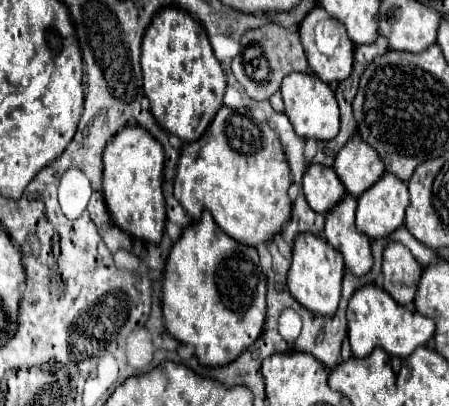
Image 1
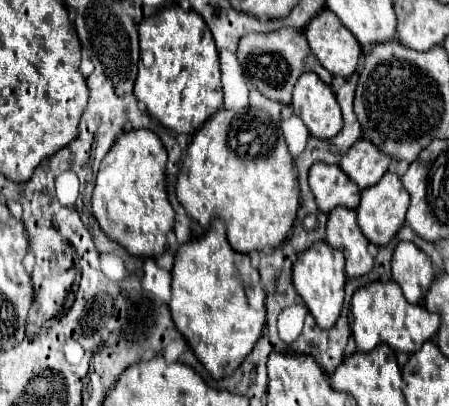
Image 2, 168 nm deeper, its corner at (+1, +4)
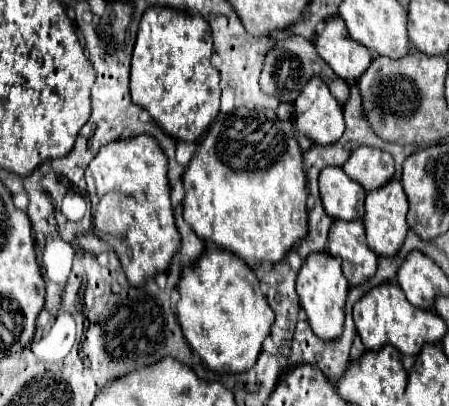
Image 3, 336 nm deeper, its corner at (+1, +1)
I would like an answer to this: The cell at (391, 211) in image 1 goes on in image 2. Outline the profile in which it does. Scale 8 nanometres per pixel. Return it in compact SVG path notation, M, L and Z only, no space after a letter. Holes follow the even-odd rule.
M387 172L375 186L361 190L361 202L357 206L357 224L365 238L375 246L385 246L405 222L405 212L409 206L409 194L395 172Z

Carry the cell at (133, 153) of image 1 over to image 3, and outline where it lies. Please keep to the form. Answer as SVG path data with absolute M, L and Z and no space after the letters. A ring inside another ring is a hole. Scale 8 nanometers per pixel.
M139 135L133 139L107 143L89 163L85 171L85 181L87 181L87 195L91 201L93 233L115 251L127 275L127 281L133 287L141 287L145 285L147 279L155 277L161 271L167 271L177 249L181 249L181 235L177 233L173 207L169 199L171 187L167 179L167 155L157 145L157 141L151 135Z

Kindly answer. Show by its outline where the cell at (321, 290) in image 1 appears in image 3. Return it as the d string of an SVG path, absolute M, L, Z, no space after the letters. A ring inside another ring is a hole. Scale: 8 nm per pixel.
M311 253L297 275L297 295L301 301L301 307L307 313L307 321L317 337L323 341L335 341L343 333L343 321L345 321L345 299L349 293L349 283L341 269L341 259L331 257L329 253Z

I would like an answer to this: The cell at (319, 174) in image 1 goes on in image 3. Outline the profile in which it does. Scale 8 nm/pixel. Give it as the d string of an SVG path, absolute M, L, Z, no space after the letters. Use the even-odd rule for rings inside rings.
M325 167L319 177L319 191L325 211L333 219L363 219L365 189L349 179L341 167Z

